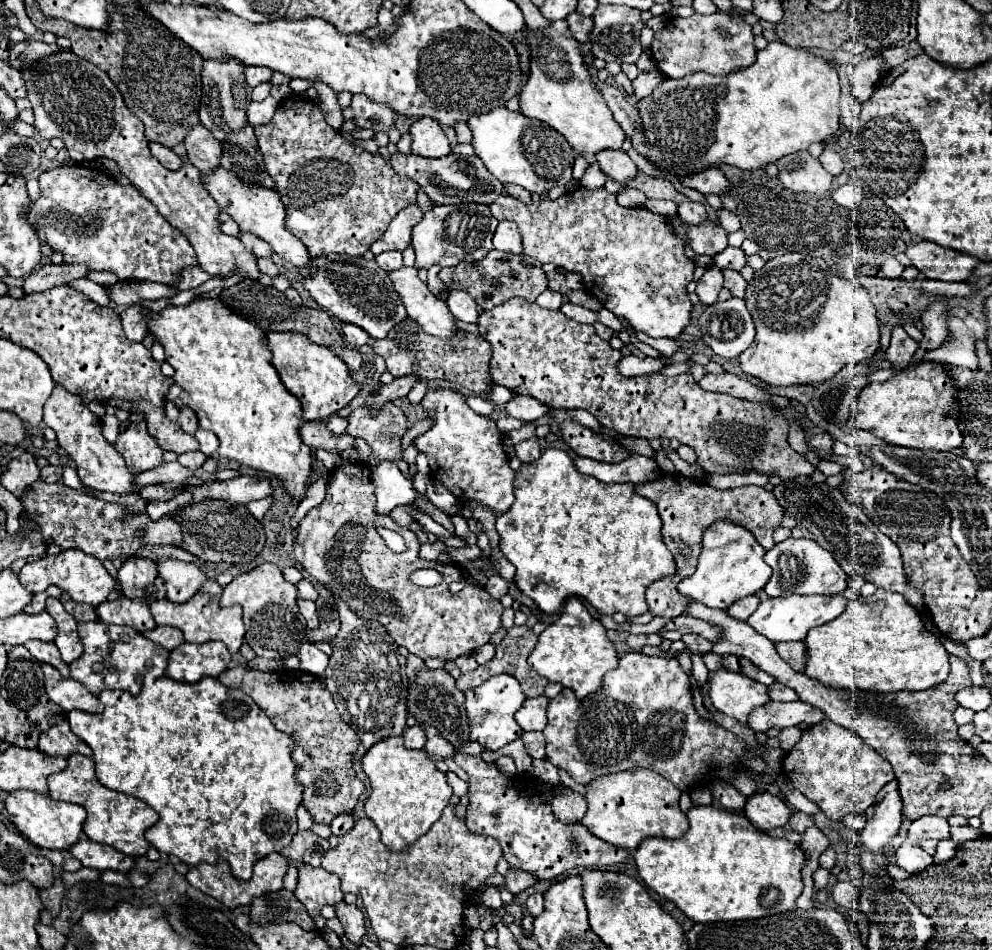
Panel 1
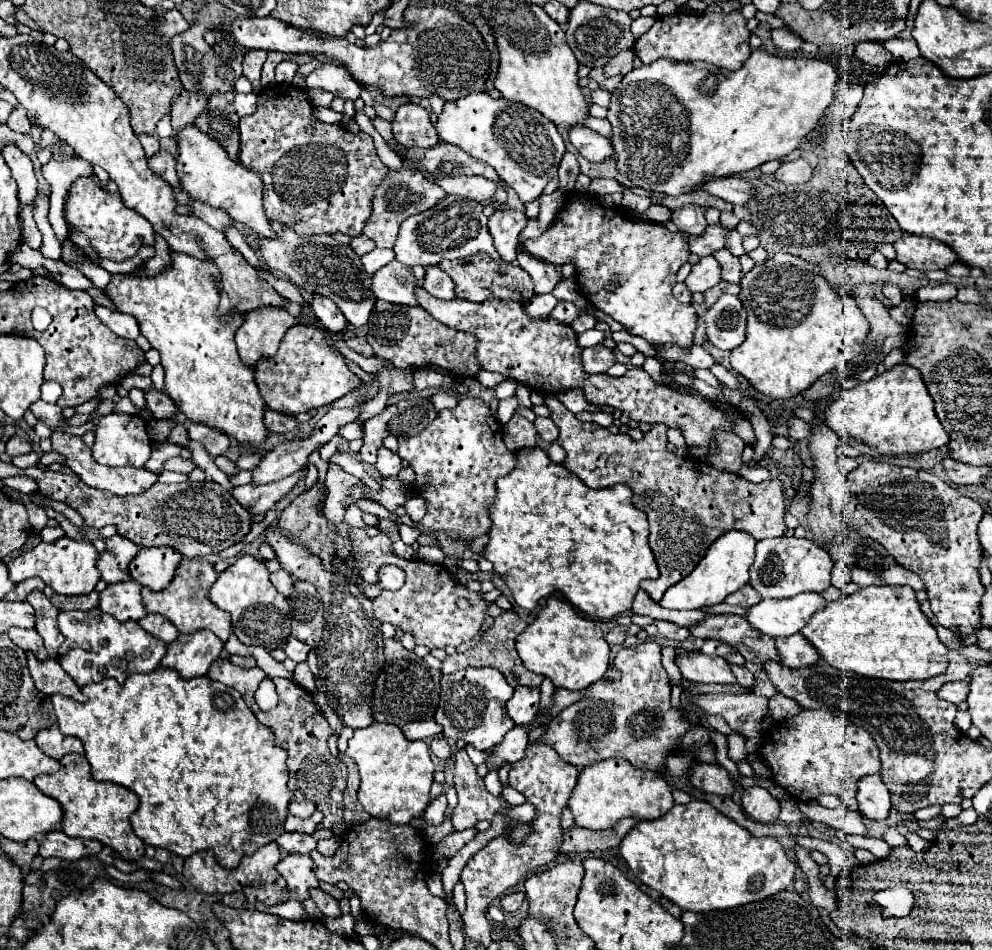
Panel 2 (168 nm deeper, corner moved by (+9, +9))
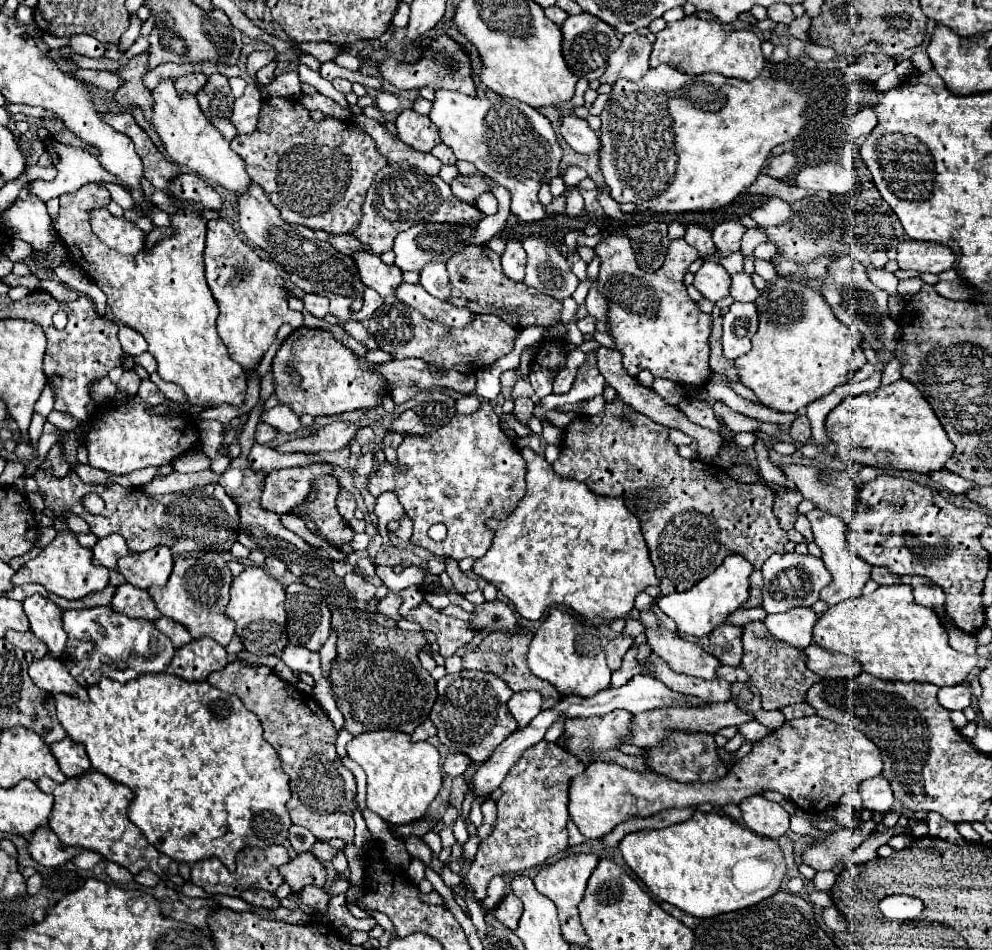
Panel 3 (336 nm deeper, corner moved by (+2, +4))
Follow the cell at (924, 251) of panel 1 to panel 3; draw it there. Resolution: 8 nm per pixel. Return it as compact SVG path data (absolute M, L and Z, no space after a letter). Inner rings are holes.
M900 242L898 244L898 266L902 270L918 270L918 272L930 272L930 274L942 274L950 270L956 262L956 256L948 246L936 244L936 242Z

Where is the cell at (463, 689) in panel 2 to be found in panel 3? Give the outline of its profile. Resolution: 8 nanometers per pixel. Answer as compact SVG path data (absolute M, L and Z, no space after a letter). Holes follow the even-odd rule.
M460 670L440 678L436 690L438 698L436 706L432 706L430 720L438 728L440 742L452 752L462 752L474 762L482 764L492 756L494 748L518 728L514 716L506 708L506 702L514 692L502 678L496 678L494 674Z

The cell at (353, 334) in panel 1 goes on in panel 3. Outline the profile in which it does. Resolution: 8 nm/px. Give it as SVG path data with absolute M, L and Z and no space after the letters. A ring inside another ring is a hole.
M306 294L304 296L304 308L314 314L316 318L324 320L324 316L328 314L328 298L324 296L316 296L316 294Z

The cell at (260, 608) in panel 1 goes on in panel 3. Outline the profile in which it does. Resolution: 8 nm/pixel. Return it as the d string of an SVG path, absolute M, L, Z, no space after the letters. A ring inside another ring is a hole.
M248 566L240 576L232 580L230 602L226 606L226 616L236 622L236 634L240 636L244 648L256 656L262 654L282 654L288 644L286 632L286 610L284 610L286 592L284 586L272 578L260 566Z

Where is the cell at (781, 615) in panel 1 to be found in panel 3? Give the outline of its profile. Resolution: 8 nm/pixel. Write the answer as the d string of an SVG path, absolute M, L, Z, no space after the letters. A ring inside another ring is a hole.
M800 606L782 614L766 616L764 626L774 638L802 650L812 642L812 628L816 620L818 620L818 614L812 608Z

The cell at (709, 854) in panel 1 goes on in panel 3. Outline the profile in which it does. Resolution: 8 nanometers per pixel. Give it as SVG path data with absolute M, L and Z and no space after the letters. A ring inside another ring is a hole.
M700 812L686 822L624 836L620 852L634 874L660 900L694 918L712 918L758 904L776 894L786 880L786 860L776 840L760 836L716 812Z

